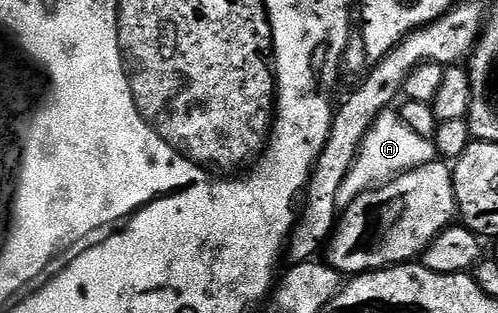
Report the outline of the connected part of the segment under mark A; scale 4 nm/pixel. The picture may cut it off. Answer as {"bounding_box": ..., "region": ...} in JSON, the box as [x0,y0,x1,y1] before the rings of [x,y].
{"bounding_box":[338,111,437,207],"region":[[[385,111],[370,127],[360,153],[356,157],[356,162],[352,164],[342,187],[338,189],[338,203],[341,207],[347,207],[362,194],[380,188],[387,181],[392,181],[411,169],[417,169],[437,160],[437,157],[436,147],[429,138],[418,135],[412,128],[406,127],[399,112]]]}

